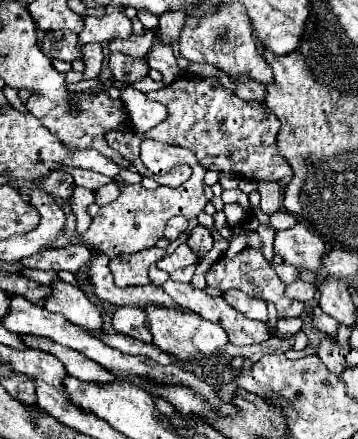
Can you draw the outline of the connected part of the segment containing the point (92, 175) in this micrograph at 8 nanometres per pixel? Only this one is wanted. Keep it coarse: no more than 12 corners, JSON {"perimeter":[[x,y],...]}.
{"perimeter":[[60,170],[74,176],[76,186],[98,190],[112,178],[92,170]]}

